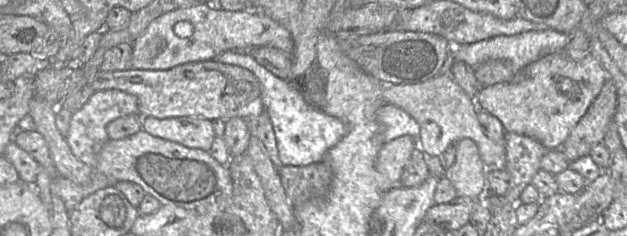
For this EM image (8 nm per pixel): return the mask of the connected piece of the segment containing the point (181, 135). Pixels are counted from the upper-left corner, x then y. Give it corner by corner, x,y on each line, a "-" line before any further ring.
145,117
142,129
155,137
203,151
209,151
216,138
212,121
201,117

